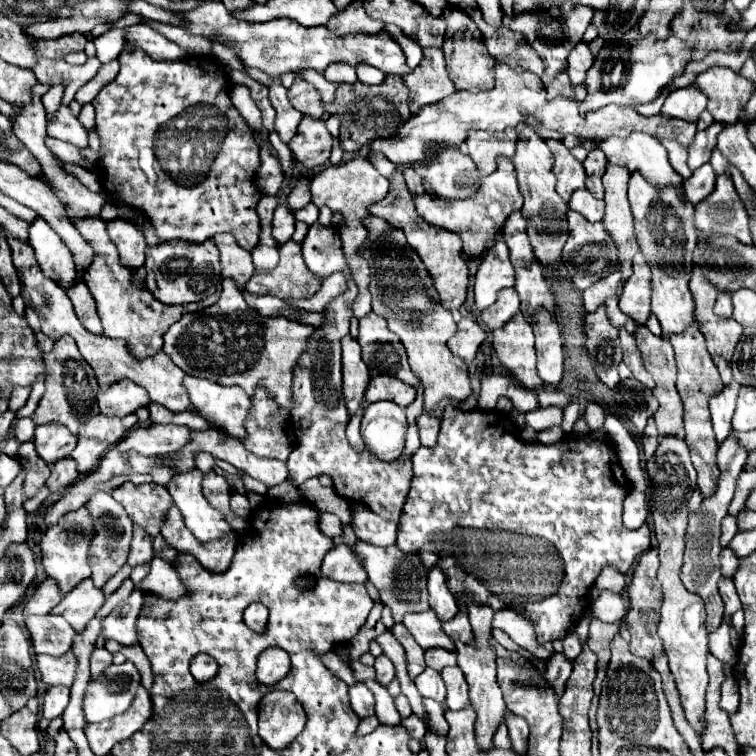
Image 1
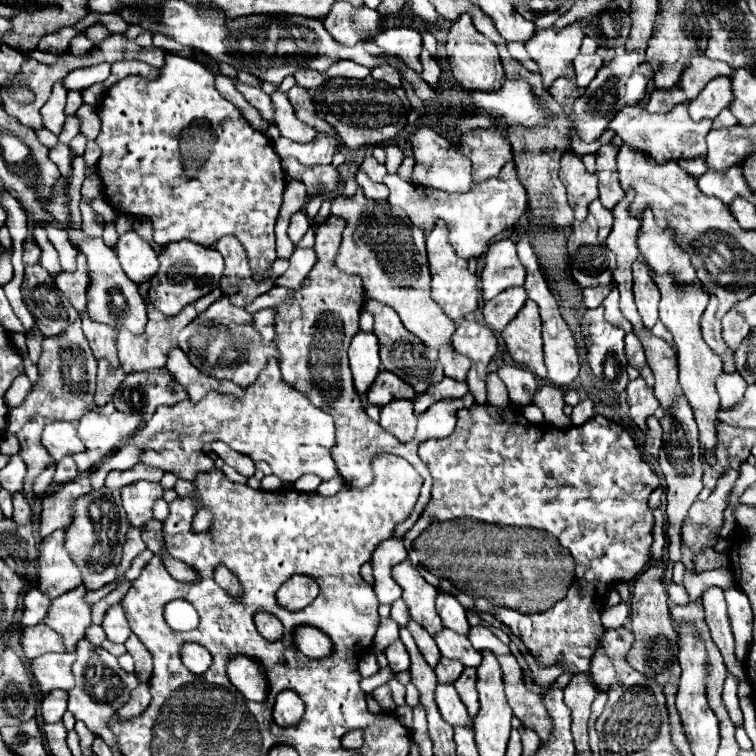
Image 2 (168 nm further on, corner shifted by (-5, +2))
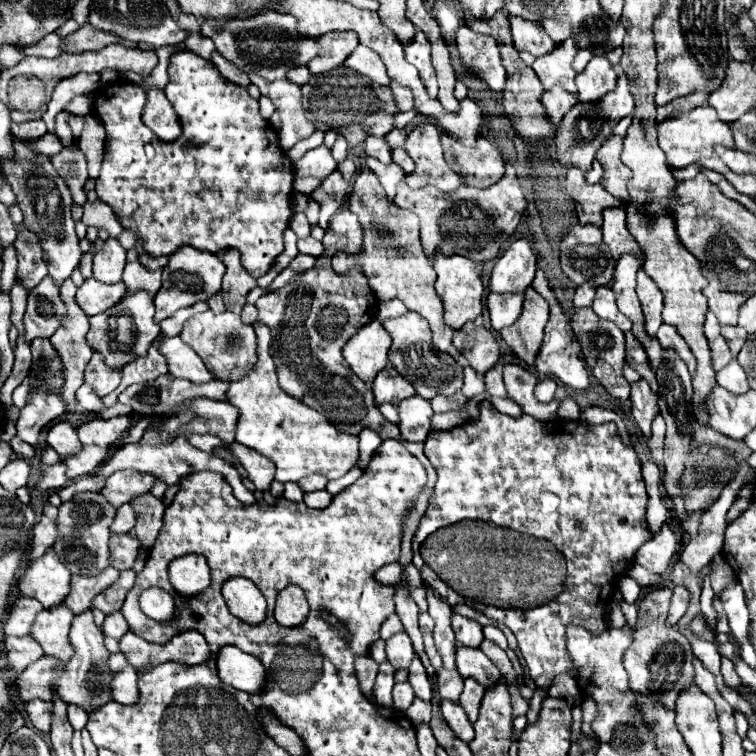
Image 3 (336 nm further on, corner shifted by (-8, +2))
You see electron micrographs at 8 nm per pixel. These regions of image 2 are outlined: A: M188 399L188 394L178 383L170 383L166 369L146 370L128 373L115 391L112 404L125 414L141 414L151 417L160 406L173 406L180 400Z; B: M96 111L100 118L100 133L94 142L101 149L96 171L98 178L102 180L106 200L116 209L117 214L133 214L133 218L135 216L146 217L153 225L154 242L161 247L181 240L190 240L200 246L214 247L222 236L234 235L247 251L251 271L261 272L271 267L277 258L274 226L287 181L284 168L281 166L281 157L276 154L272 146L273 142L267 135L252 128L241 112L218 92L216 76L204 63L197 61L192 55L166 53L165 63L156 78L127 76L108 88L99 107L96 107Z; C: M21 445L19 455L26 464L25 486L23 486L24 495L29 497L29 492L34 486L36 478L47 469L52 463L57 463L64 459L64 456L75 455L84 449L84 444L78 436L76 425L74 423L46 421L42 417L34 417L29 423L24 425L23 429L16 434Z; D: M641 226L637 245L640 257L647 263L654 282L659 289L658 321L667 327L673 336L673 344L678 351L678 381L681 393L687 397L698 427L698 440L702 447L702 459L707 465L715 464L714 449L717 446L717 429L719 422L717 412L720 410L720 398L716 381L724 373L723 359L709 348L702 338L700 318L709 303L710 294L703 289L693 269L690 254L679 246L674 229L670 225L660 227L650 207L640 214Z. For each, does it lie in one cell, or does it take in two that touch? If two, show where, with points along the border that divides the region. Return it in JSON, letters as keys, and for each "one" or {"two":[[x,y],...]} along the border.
{"A":"one","B":"one","C":{"two":[[47,422],[41,432],[41,445],[54,462]]},"D":{"two":[[652,273],[668,274],[676,284],[689,283],[697,279]]}}

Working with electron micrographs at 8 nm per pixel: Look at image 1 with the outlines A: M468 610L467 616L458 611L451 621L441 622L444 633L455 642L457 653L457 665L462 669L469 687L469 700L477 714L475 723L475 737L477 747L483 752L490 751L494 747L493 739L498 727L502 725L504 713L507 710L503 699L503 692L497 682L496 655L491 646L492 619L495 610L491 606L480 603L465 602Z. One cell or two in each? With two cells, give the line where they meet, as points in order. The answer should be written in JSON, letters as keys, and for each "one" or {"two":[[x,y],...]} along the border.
{"A":{"two":[[467,615],[471,626],[472,640],[470,642],[457,640],[455,642]]}}

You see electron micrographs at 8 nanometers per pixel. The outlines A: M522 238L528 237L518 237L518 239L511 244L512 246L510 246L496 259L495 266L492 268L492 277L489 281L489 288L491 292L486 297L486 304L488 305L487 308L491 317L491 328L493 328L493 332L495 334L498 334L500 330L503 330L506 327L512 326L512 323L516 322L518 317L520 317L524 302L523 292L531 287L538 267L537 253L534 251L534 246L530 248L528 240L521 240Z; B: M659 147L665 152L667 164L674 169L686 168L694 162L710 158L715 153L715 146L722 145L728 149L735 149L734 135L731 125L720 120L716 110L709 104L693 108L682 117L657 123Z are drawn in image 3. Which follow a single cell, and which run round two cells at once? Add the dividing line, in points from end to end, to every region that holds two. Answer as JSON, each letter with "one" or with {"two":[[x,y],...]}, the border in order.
{"A":{"two":[[491,292],[507,292],[522,293]]},"B":"one"}

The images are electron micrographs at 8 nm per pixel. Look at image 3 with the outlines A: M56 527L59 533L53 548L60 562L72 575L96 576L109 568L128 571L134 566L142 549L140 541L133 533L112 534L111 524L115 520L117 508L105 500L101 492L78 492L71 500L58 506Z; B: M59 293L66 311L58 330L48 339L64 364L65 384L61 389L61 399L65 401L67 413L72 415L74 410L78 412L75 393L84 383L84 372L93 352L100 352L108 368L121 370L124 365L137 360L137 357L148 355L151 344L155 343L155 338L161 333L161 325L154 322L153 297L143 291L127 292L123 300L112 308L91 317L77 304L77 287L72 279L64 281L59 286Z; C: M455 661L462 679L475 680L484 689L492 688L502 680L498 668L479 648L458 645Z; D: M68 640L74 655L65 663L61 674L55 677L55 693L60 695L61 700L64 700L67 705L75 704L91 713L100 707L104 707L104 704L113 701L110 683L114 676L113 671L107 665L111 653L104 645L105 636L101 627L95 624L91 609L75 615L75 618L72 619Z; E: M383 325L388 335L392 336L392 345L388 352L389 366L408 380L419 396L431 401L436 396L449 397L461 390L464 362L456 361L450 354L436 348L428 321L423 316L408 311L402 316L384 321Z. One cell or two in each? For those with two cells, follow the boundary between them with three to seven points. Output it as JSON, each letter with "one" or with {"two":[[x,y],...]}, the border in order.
{"A":{"two":[[112,534],[108,541],[111,564]]},"B":{"two":[[89,317],[86,341],[93,351]]},"C":"one","D":"one","E":"one"}

